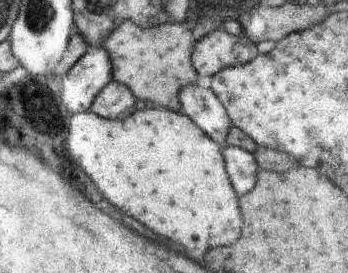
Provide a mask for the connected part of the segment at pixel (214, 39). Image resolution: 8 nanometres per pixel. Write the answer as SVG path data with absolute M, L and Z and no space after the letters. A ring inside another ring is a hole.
M222 27L196 40L191 63L199 75L215 75L223 68L245 65L257 57L258 46L245 33L231 35Z

